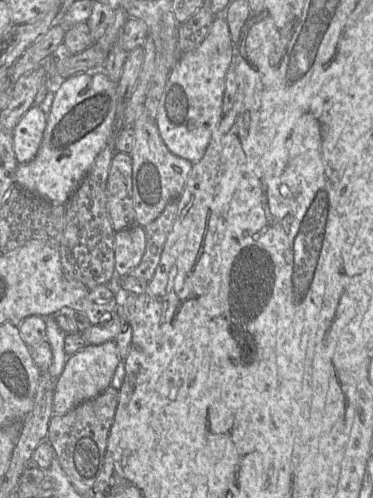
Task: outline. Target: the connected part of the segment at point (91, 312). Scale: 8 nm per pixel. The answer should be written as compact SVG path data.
M101 284L90 289L83 300L84 311L82 312L92 325L96 325L109 320L111 316L115 315L116 307L116 296L106 284Z

